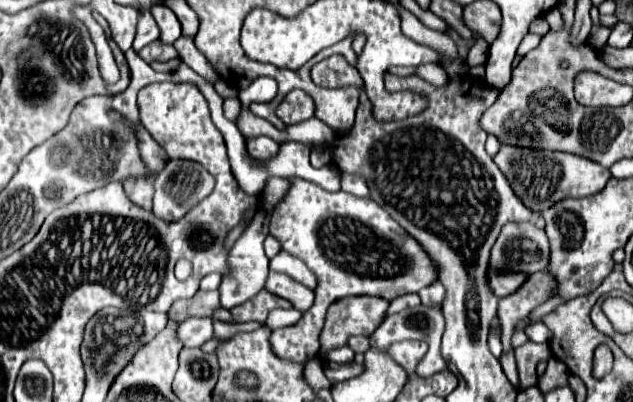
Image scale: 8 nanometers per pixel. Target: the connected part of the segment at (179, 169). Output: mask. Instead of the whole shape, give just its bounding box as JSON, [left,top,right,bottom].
[153,159,213,221]

